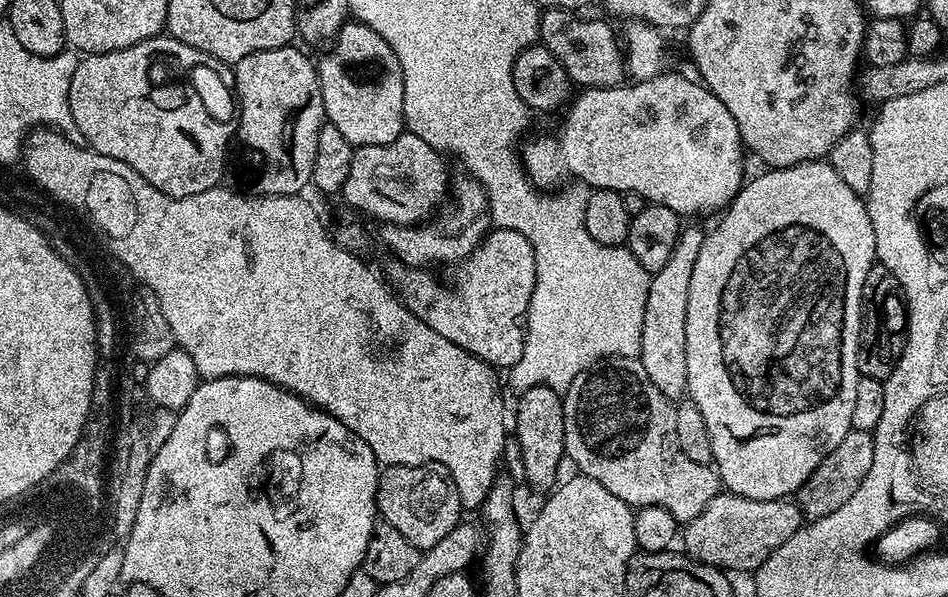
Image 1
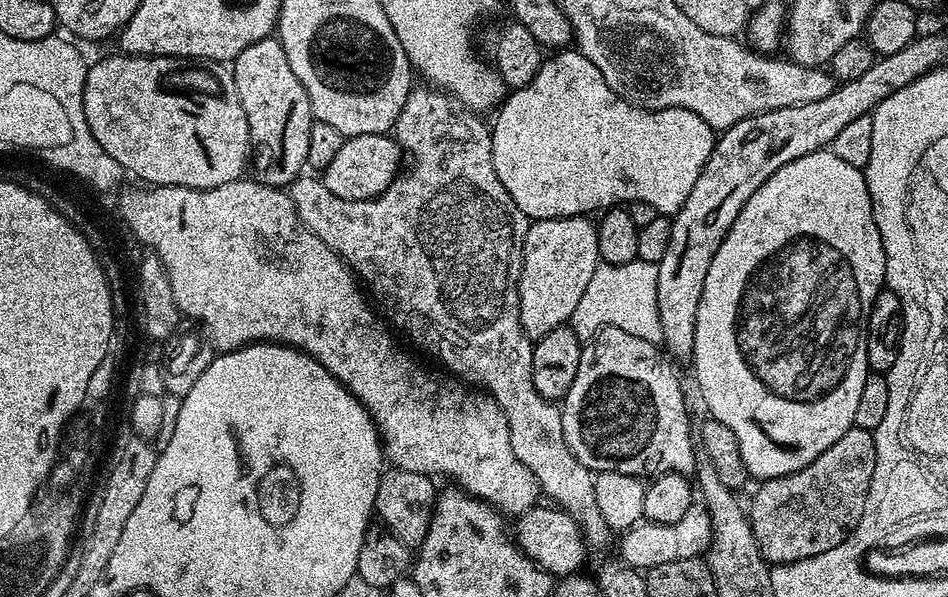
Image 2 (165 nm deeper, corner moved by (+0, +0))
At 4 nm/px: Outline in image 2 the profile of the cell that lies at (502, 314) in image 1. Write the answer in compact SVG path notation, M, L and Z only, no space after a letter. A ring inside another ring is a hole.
M562 216L559 220L533 220L524 239L524 265L520 271L520 324L535 342L550 330L567 325L578 306L594 270L602 261L598 254L598 230L588 216Z

